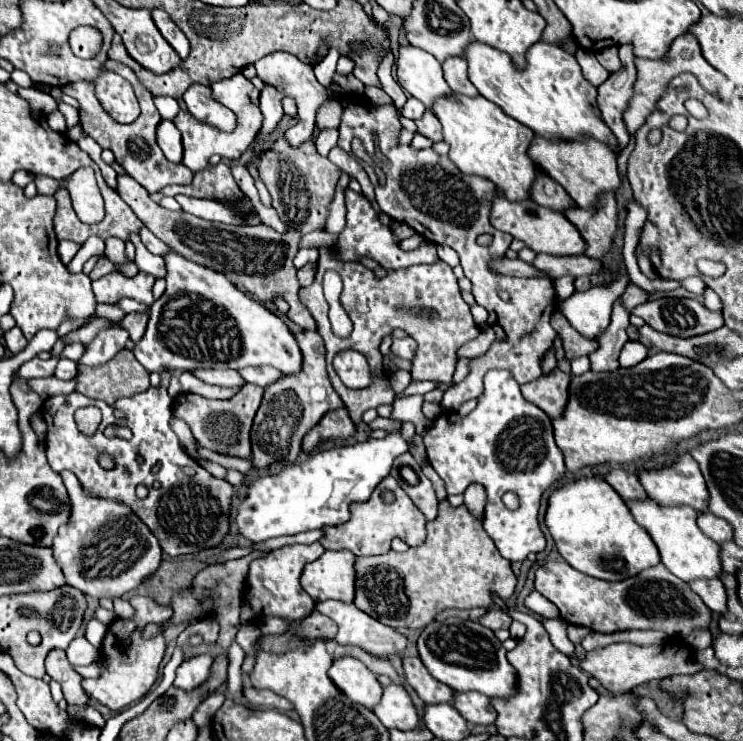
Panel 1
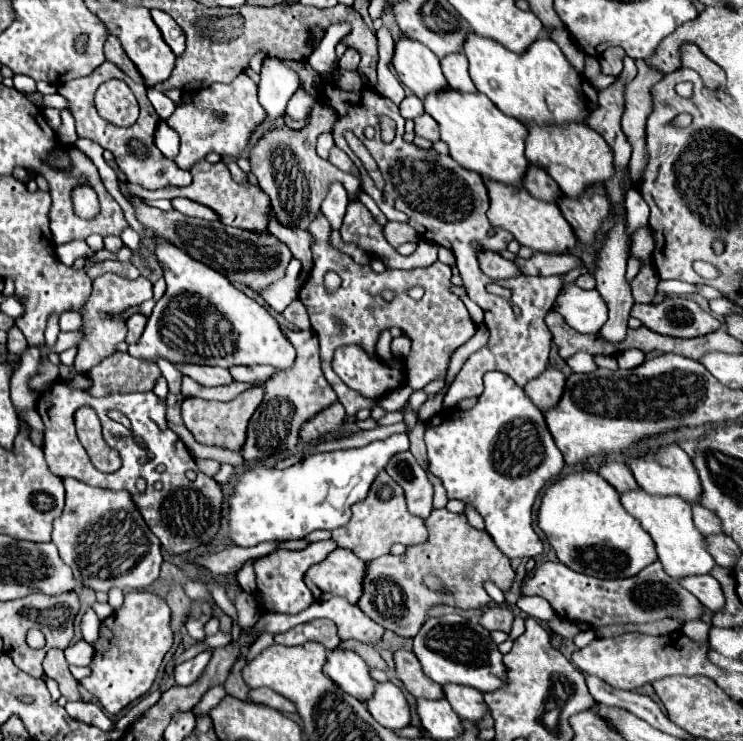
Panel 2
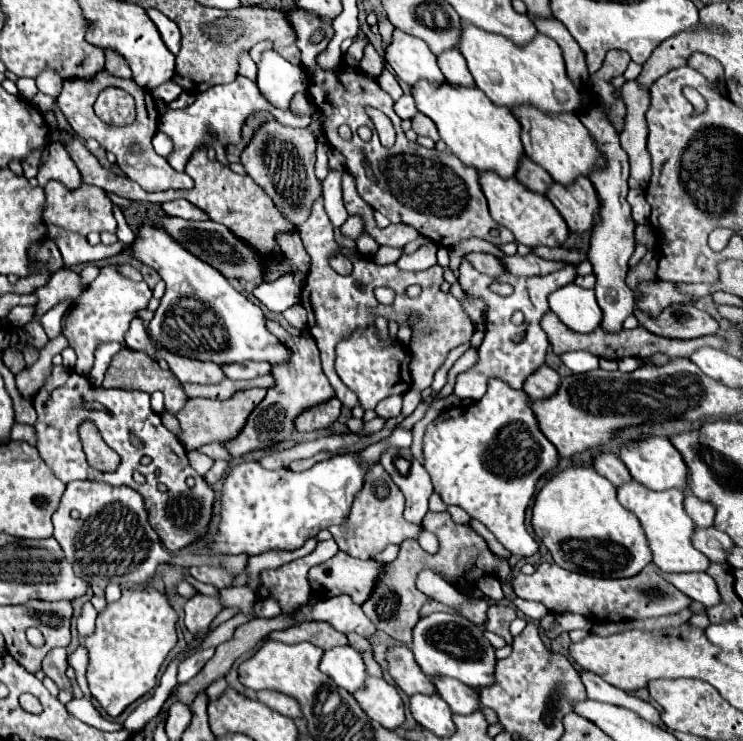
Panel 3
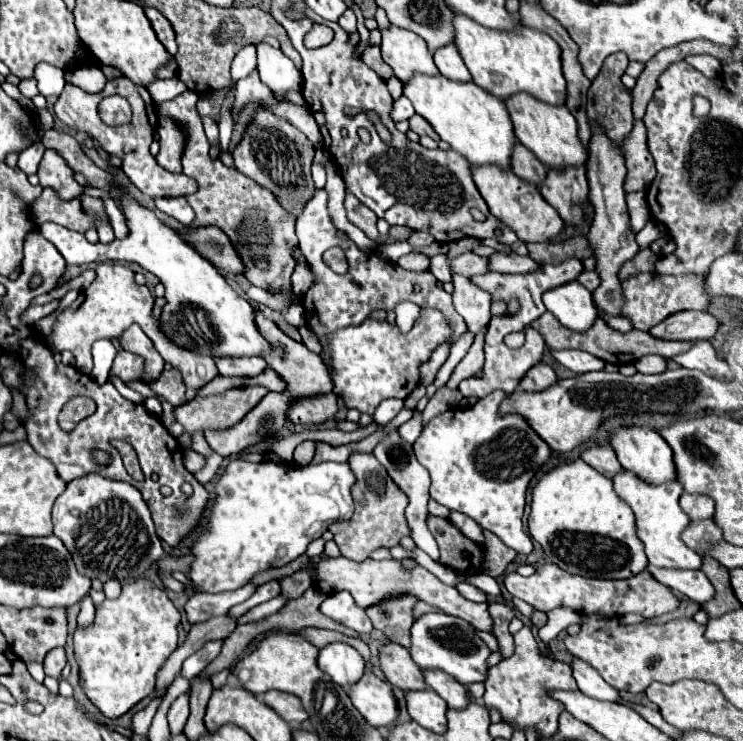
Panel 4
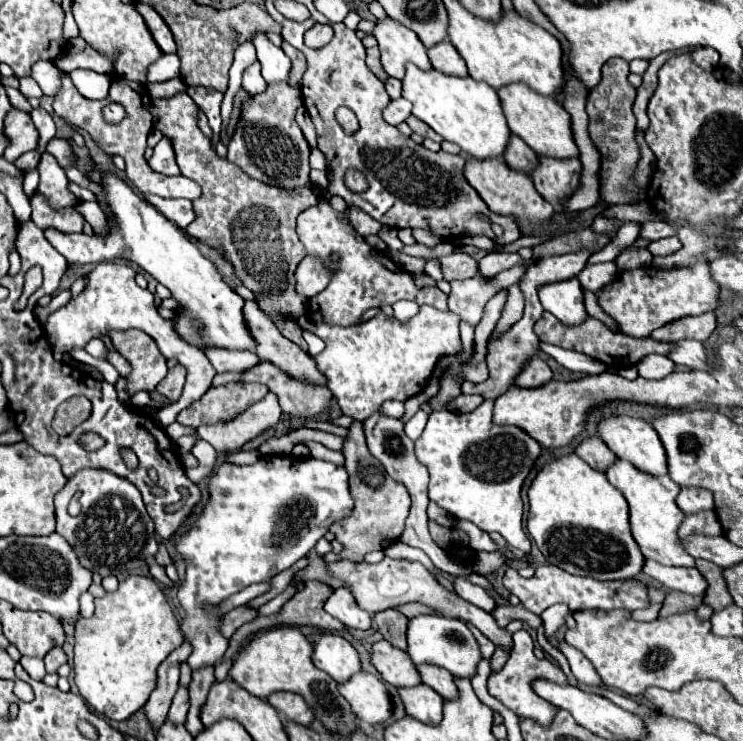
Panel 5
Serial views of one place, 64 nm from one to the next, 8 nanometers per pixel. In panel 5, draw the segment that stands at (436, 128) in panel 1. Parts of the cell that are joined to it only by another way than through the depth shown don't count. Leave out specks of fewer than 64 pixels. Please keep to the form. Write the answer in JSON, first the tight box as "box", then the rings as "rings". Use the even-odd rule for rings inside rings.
{"box":[406,116,442,142],"rings":[[[410,116],[406,120],[406,124],[412,128],[412,132],[424,136],[424,138],[432,138],[434,142],[442,142],[442,136],[438,136],[436,132],[432,132],[432,128],[428,128],[428,124],[424,124],[422,120],[416,120],[416,116]]]}

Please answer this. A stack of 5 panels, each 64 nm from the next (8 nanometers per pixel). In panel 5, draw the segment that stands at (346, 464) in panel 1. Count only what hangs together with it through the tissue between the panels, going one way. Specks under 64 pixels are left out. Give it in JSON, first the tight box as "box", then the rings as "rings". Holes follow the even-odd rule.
{"box":[178,410,428,672],"rings":[[[418,410],[418,412],[412,416],[412,420],[404,424],[404,434],[406,434],[410,440],[416,440],[416,438],[422,434],[422,430],[424,430],[426,420],[428,420],[428,412]],[[262,456],[262,458],[260,458],[256,464],[252,464],[252,466],[238,466],[238,464],[232,464],[232,462],[224,462],[224,464],[212,474],[210,484],[208,484],[208,490],[210,490],[210,498],[208,498],[208,502],[206,502],[206,506],[204,506],[202,516],[198,518],[196,526],[190,528],[190,532],[182,536],[182,540],[180,540],[180,544],[178,544],[178,552],[182,554],[182,558],[186,560],[186,566],[188,566],[188,568],[186,568],[186,580],[184,580],[184,582],[180,584],[180,588],[178,588],[178,600],[180,600],[182,608],[186,610],[186,618],[180,622],[180,630],[182,630],[184,638],[188,638],[188,640],[192,642],[192,648],[194,648],[194,652],[192,652],[192,654],[188,656],[188,660],[186,660],[192,672],[194,672],[196,668],[206,668],[208,664],[216,664],[216,660],[222,658],[224,652],[226,652],[226,648],[228,648],[228,640],[226,640],[224,636],[220,636],[220,632],[218,632],[218,622],[220,622],[222,616],[220,616],[220,614],[206,612],[206,610],[204,610],[204,604],[218,604],[218,602],[222,602],[224,598],[228,598],[230,594],[240,592],[242,588],[250,586],[252,582],[266,582],[266,580],[270,580],[272,576],[276,576],[278,572],[288,570],[294,562],[298,562],[302,556],[306,556],[306,554],[314,548],[314,544],[328,532],[328,524],[330,524],[330,522],[338,522],[338,520],[350,516],[350,514],[352,514],[352,508],[354,508],[354,502],[352,502],[350,490],[348,490],[348,472],[346,472],[346,468],[344,468],[344,466],[336,466],[336,464],[332,464],[332,462],[326,462],[326,460],[316,460],[316,458],[304,458],[304,460],[300,460],[300,458],[294,458],[294,456]]]}

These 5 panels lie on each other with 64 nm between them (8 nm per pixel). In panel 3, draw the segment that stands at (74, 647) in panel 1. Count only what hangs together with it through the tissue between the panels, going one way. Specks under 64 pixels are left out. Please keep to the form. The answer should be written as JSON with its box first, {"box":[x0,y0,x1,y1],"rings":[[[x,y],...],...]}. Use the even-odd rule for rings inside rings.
{"box":[68,646,88,692],"rings":[[[78,646],[72,654],[68,654],[68,664],[76,670],[80,688],[82,688],[84,692],[88,692],[88,688],[86,688],[86,678],[84,678],[84,668],[86,668],[86,664],[88,664],[88,652],[86,652],[86,648],[84,648],[84,646]]]}

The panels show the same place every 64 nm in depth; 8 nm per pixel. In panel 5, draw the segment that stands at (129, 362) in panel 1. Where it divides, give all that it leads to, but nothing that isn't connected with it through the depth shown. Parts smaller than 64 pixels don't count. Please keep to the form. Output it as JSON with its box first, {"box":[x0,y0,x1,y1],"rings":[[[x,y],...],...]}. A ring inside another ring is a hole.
{"box":[108,348,186,400],"rings":[[[110,348],[110,354],[108,354],[108,362],[120,372],[120,376],[128,376],[128,372],[132,370],[128,360],[124,360],[124,356],[118,356],[118,352],[112,350],[112,348]],[[176,364],[176,366],[168,372],[168,376],[156,386],[156,390],[158,390],[160,394],[164,394],[168,400],[178,400],[180,394],[182,394],[182,388],[184,388],[184,376],[186,376],[184,366]]]}

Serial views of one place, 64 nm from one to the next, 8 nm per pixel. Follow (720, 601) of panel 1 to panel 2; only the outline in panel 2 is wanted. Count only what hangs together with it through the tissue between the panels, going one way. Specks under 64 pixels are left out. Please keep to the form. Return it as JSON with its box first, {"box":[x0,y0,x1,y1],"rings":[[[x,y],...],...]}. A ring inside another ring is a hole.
{"box":[680,574,724,612],"rings":[[[710,574],[688,576],[688,578],[682,578],[680,584],[688,592],[692,592],[708,610],[718,612],[724,606],[724,592],[722,592],[722,588],[714,576],[710,576]]]}

